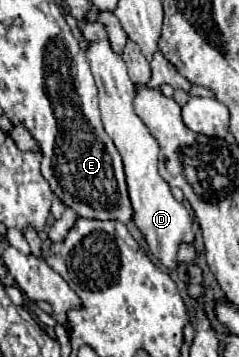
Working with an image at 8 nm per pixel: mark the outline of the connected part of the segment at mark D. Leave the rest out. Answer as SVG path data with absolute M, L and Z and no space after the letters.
M79 23L79 27L81 27L85 39L89 41L87 59L89 59L97 89L99 89L99 107L101 107L105 131L113 139L117 151L123 157L127 189L129 189L129 199L131 199L131 207L133 207L133 223L143 233L149 253L153 253L167 269L175 271L181 265L177 259L179 245L195 241L193 219L187 213L187 209L179 201L175 201L169 185L157 173L159 143L155 141L155 137L147 131L145 123L133 111L135 87L127 75L127 67L125 67L121 55L117 55L111 49L111 45L107 41L105 27L101 23Z

